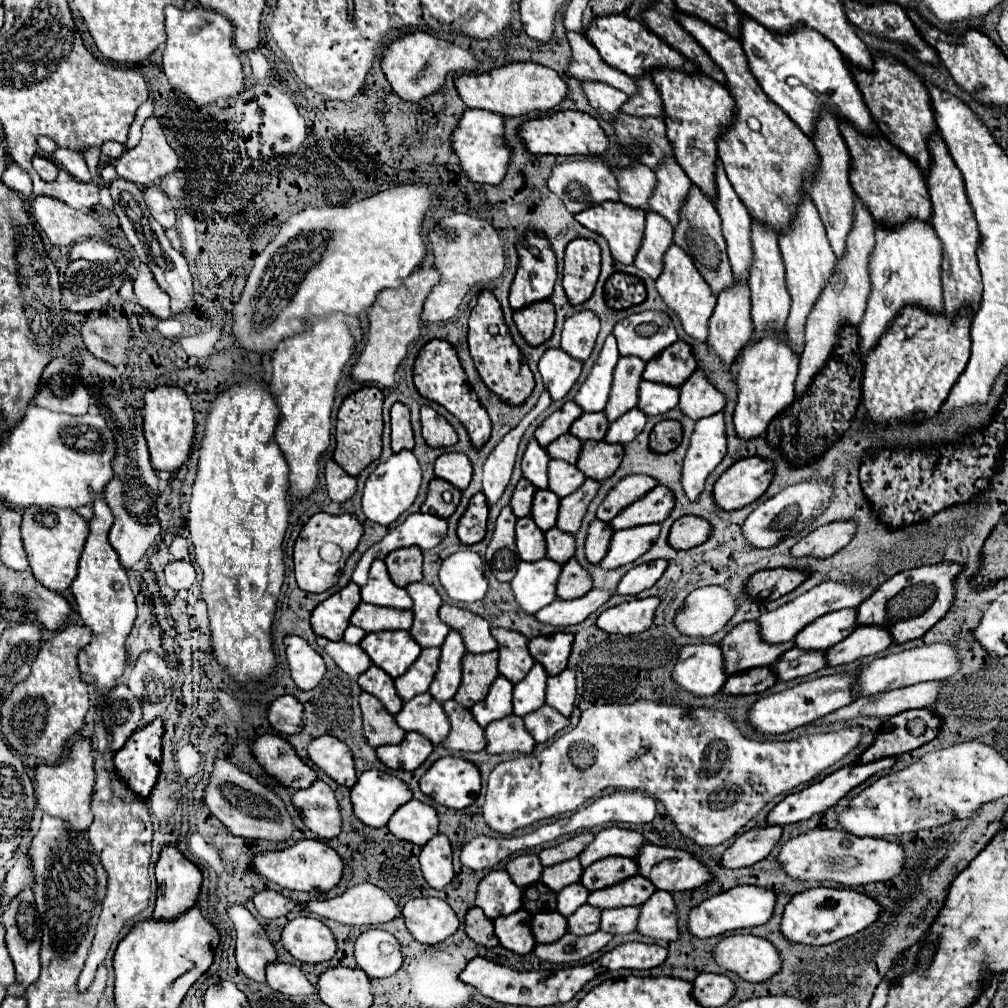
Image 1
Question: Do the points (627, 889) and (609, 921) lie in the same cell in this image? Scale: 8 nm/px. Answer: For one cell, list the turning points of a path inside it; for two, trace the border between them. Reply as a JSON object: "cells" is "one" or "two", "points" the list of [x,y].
{"cells":"two","points":[[601,911],[605,909],[618,909],[628,906],[639,907]]}

